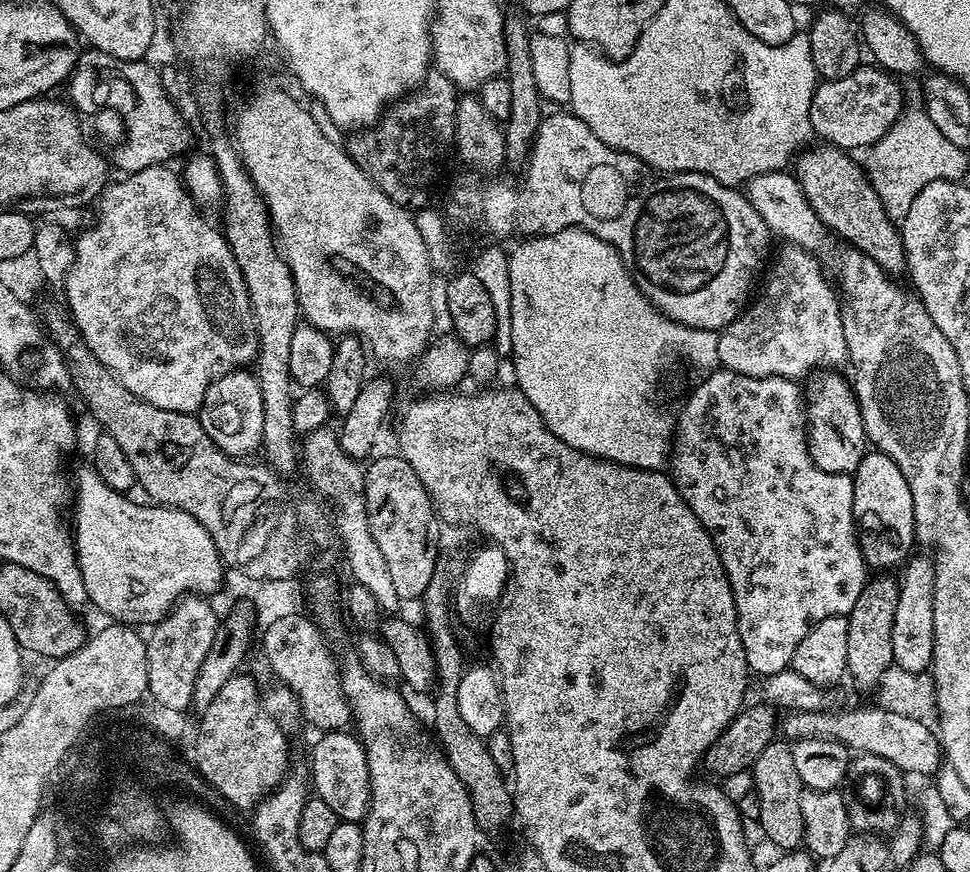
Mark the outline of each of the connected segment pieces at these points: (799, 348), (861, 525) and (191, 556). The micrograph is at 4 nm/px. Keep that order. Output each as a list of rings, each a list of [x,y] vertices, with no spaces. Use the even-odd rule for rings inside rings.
[[[796,244],[784,246],[777,254],[776,265],[767,269],[768,281],[764,284],[764,293],[760,297],[757,295],[744,311],[719,333],[718,358],[723,367],[747,376],[784,376],[788,380],[799,381],[800,376],[807,377],[819,368],[836,370],[841,367],[840,363],[843,365],[847,361],[841,297],[834,284],[832,289],[832,284],[824,277],[819,262],[812,256],[815,255],[809,249],[800,248]]]
[[[879,450],[865,451],[862,462],[858,462],[858,470],[852,476],[854,486],[854,518],[861,543],[860,553],[864,555],[864,563],[872,570],[897,570],[907,565],[916,544],[916,527],[914,526],[914,497],[910,494],[910,486],[898,470],[898,462]]]
[[[95,467],[80,468],[76,472],[76,480],[74,476],[74,508],[76,504],[76,528],[74,524],[74,543],[76,545],[76,557],[80,563],[82,570],[82,578],[86,582],[86,594],[90,601],[91,607],[96,607],[98,611],[105,612],[108,618],[113,621],[127,624],[129,626],[151,626],[157,624],[163,616],[167,616],[176,606],[177,600],[184,599],[189,594],[209,594],[224,580],[224,571],[226,565],[220,558],[220,552],[214,546],[214,538],[206,530],[206,526],[202,526],[190,514],[186,514],[177,508],[170,508],[155,502],[143,502],[139,504],[136,500],[127,500],[129,497],[122,492],[116,492],[100,477]]]

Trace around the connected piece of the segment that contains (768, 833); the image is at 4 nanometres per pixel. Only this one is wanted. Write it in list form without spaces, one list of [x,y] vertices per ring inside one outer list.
[[[773,739],[752,764],[751,776],[754,782],[753,791],[756,791],[761,803],[758,826],[761,826],[765,836],[780,848],[778,850],[785,852],[797,849],[804,838],[801,808],[801,794],[804,787],[798,770],[795,769],[791,745],[783,739]]]

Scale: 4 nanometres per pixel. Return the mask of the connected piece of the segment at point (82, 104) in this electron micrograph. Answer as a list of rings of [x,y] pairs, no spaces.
[[[88,50],[81,55],[67,81],[67,88],[72,95],[71,103],[81,113],[95,114],[102,108],[110,107],[124,120],[124,138],[111,149],[112,156],[110,152],[111,163],[115,167],[117,164],[121,173],[137,172],[152,164],[164,164],[167,156],[189,151],[187,148],[192,144],[193,133],[180,116],[176,103],[160,85],[157,69],[151,68],[148,62],[119,60],[105,52]]]

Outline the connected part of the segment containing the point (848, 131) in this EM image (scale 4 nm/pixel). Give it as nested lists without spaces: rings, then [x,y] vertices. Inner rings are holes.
[[[861,66],[846,74],[846,78],[821,79],[817,83],[810,102],[809,118],[813,133],[823,143],[845,150],[867,149],[881,140],[901,119],[906,105],[904,92],[895,80],[897,77],[879,66],[871,67]]]

